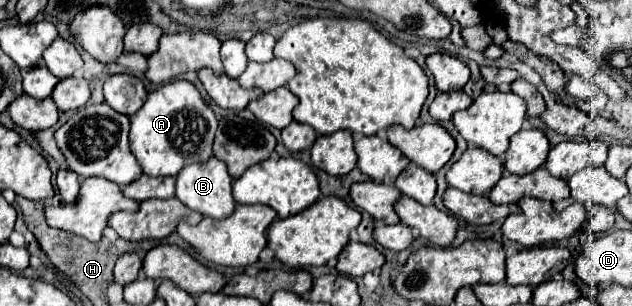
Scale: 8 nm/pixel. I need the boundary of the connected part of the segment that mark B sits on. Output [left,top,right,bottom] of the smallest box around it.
[177,157,235,219]

